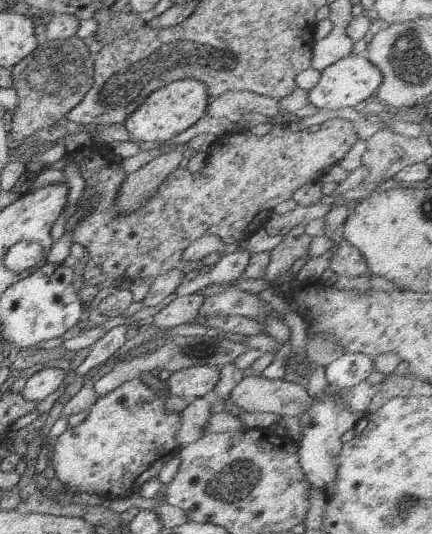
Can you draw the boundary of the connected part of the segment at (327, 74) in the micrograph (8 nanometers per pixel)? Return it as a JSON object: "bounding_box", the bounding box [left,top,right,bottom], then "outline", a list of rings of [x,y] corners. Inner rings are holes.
{"bounding_box":[308,56,382,111],"outline":[[[347,56],[337,63],[326,67],[318,85],[308,91],[308,100],[311,105],[319,109],[338,111],[348,107],[356,108],[363,106],[367,101],[372,100],[378,86],[382,83],[380,71],[368,62],[365,57]]]}

